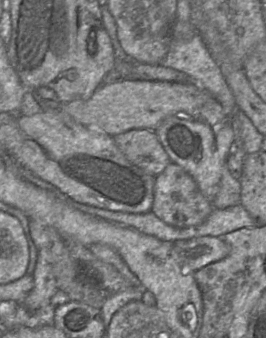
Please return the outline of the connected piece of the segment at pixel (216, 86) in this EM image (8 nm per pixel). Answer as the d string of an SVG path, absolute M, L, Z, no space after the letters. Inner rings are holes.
M200 34L185 42L172 42L160 65L181 71L194 78L191 83L208 91L223 104L225 114L236 110L233 94L220 68L212 58Z

